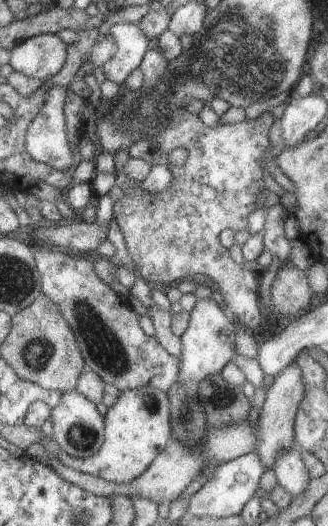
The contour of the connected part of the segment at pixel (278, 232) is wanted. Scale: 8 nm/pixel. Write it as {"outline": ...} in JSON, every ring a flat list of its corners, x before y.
{"outline":[[277,203,267,209,265,222,261,234,263,235,263,246,271,255,275,255,280,260,281,265,287,263,292,253,292,241,283,235,282,215,287,217,286,209]]}

